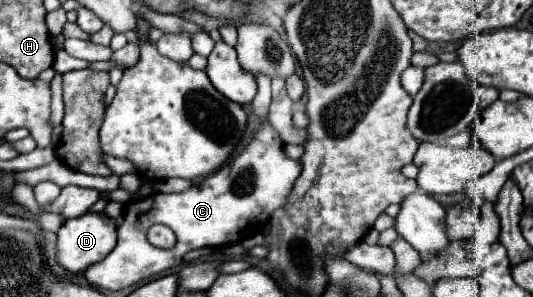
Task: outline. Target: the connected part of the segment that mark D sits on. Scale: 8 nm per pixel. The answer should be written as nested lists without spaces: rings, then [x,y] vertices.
[[[86,212],[84,216],[70,218],[62,224],[58,230],[58,242],[56,242],[56,262],[68,272],[68,274],[84,274],[90,264],[96,264],[98,260],[104,260],[108,252],[116,246],[116,222],[106,218],[104,214],[92,214]]]

